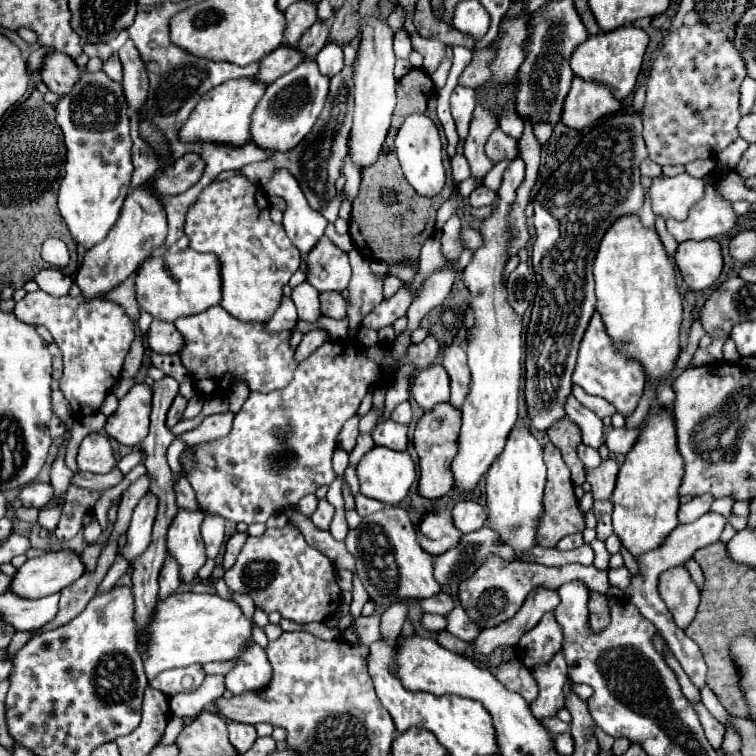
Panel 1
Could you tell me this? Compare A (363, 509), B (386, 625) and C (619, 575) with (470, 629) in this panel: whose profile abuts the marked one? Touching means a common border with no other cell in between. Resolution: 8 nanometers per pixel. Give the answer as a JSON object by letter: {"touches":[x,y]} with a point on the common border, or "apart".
{"A":"apart","B":"apart","C":"apart"}

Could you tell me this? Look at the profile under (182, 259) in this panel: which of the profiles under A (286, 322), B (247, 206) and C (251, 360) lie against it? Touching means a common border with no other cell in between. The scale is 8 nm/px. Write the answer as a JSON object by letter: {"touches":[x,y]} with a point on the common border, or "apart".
{"A":"apart","B":{"touches":[218,268]},"C":{"touches":[196,313]}}

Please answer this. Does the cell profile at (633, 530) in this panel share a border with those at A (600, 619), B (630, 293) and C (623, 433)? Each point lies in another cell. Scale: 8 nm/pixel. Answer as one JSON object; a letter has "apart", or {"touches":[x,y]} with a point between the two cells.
{"A":"apart","B":{"touches":[663,405]},"C":{"touches":[636,439]}}

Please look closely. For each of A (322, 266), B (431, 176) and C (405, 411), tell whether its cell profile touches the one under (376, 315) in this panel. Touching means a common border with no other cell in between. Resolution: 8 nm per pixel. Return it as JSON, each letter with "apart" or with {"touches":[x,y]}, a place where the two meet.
{"A":"apart","B":"apart","C":"apart"}

